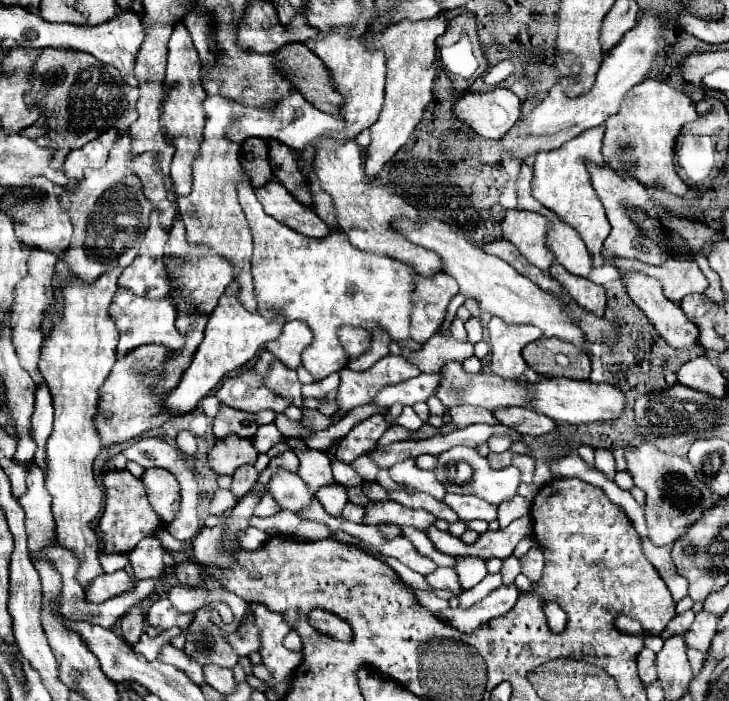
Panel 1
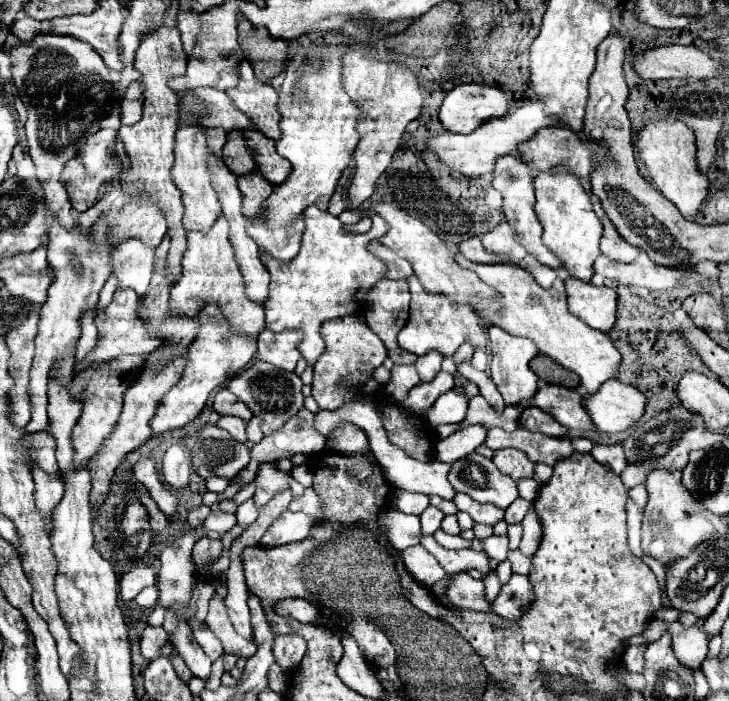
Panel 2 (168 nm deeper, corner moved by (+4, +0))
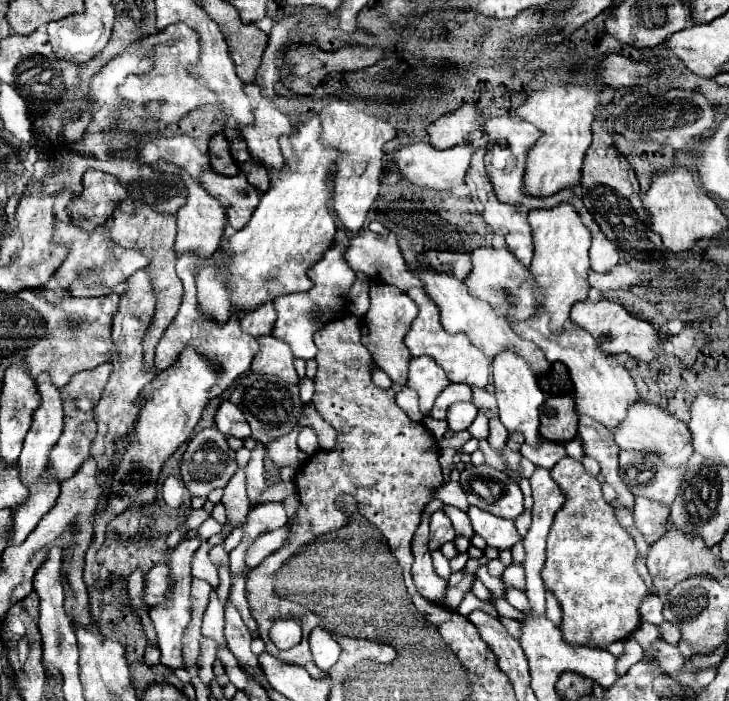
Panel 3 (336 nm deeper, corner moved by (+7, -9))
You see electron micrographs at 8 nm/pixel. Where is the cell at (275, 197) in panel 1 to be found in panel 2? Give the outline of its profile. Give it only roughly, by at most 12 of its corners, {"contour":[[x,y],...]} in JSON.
{"contour":[[257,171],[241,175],[243,215],[259,217],[273,185]]}

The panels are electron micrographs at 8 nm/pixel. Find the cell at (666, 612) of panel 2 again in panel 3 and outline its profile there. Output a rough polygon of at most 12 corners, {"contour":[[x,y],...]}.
{"contour":[[654,592],[640,606],[642,622],[660,626],[664,602]]}

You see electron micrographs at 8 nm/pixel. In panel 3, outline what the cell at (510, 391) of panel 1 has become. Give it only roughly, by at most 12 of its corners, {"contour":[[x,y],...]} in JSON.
{"contour":[[578,414],[584,454],[598,460],[618,500],[632,510],[634,496],[618,476],[612,430]]}

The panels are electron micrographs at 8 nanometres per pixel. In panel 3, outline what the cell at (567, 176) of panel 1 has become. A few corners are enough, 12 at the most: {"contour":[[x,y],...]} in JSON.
{"contour":[[570,202],[530,210],[530,270],[560,330],[588,296],[592,234]]}

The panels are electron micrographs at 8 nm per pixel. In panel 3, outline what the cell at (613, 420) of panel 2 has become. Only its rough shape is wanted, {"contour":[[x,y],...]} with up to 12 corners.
{"contour":[[632,402],[612,430],[622,450],[656,452],[686,464],[692,438],[684,422]]}

